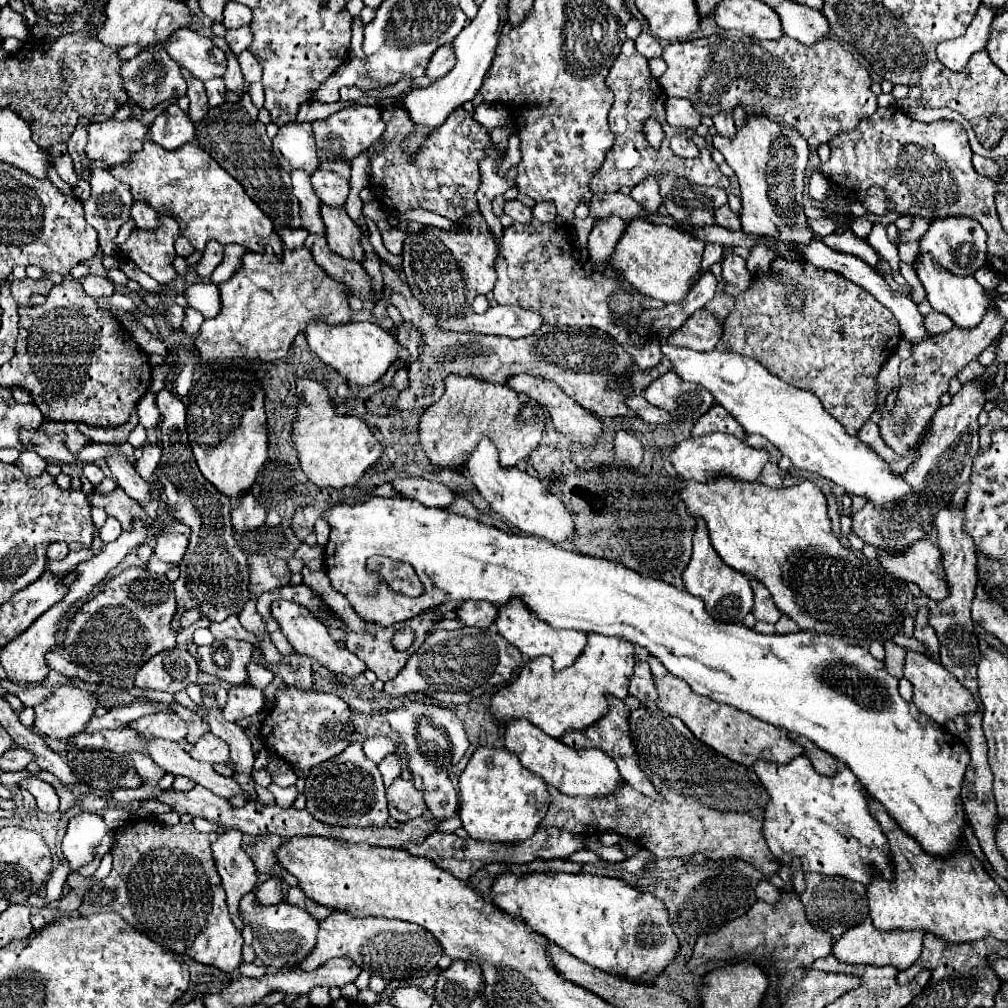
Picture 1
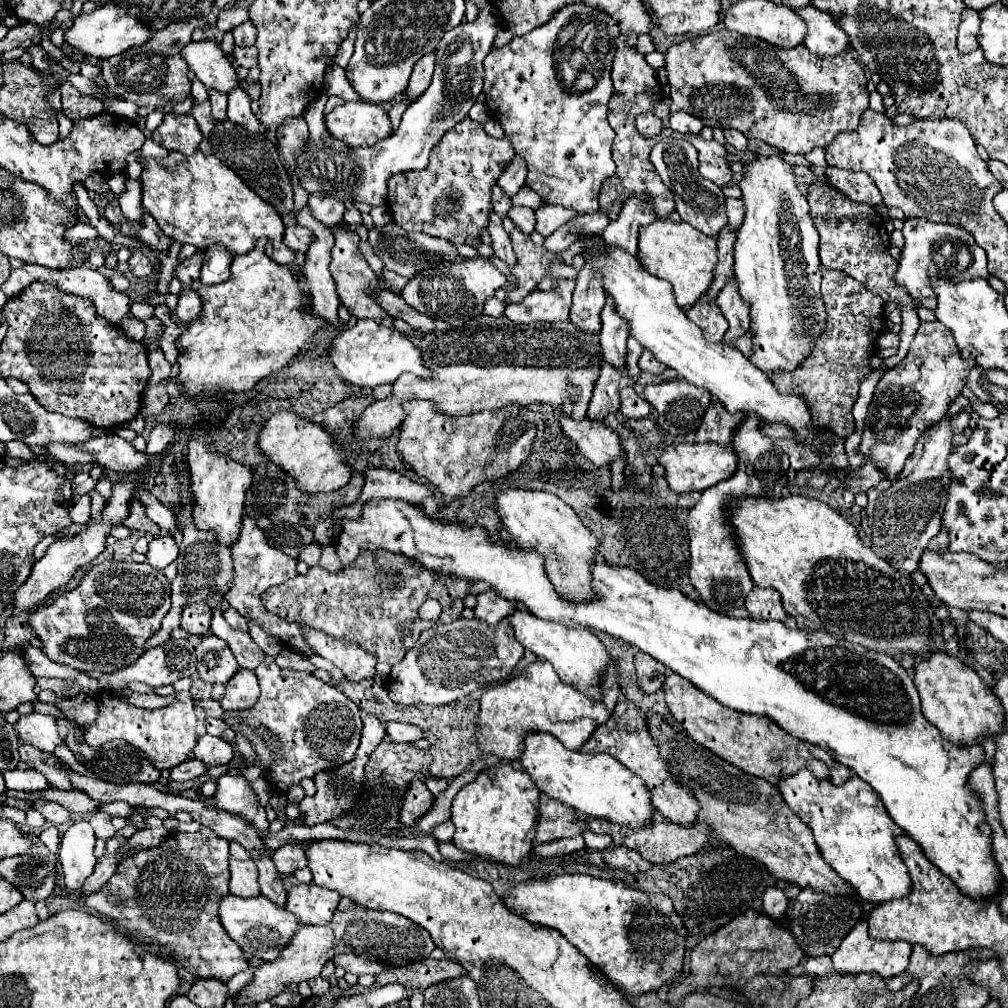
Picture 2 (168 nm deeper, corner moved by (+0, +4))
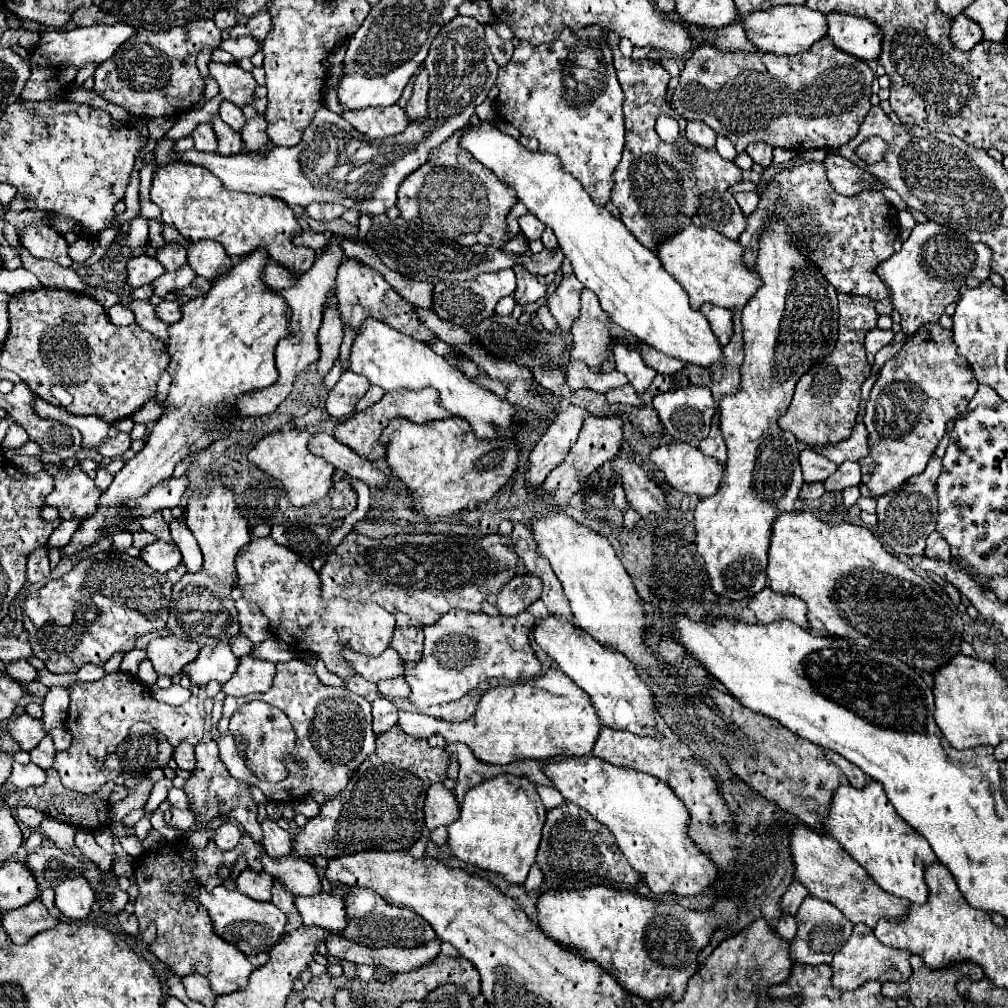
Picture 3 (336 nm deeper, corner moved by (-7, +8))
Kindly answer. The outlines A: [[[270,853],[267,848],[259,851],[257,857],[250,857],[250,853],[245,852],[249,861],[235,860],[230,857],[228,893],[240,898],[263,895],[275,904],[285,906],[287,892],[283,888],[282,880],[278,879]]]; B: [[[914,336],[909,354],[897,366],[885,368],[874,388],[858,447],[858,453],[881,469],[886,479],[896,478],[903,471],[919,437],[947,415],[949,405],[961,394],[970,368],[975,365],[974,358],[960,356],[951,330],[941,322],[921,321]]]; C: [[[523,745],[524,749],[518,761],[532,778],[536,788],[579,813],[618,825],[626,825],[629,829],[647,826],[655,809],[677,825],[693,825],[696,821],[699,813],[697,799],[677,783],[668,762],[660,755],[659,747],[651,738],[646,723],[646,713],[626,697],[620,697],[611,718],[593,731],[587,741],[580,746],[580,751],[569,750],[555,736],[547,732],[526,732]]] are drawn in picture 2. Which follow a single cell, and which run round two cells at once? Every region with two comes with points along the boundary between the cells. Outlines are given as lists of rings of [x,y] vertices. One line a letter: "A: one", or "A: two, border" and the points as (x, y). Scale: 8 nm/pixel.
A: two, border (249, 861), (257, 868), (257, 883), (261, 894)
B: one
C: two, border (580, 751), (606, 752), (612, 755), (642, 781), (649, 791), (650, 802), (656, 808)

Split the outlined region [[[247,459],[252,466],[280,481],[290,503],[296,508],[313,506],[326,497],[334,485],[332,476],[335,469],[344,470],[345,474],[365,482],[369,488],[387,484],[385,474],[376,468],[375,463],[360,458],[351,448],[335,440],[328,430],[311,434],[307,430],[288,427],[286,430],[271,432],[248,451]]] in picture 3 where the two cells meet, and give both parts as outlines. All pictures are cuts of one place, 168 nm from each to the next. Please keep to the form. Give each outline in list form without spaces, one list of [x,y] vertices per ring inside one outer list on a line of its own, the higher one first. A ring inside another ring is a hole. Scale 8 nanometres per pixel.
[[[288,427],[286,430],[264,435],[264,438],[261,438],[247,454],[247,459],[252,466],[281,482],[290,503],[296,508],[317,504],[319,500],[326,497],[334,485],[332,482],[332,476],[335,473],[333,464],[312,454],[311,449],[308,448],[309,441],[311,441],[311,433],[307,430]]]
[[[328,430],[312,433],[308,448],[315,456],[333,464],[334,469],[344,470],[345,474],[365,482],[369,488],[383,487],[387,484],[385,474],[376,468],[375,463],[360,458],[351,448],[335,440],[332,432]]]

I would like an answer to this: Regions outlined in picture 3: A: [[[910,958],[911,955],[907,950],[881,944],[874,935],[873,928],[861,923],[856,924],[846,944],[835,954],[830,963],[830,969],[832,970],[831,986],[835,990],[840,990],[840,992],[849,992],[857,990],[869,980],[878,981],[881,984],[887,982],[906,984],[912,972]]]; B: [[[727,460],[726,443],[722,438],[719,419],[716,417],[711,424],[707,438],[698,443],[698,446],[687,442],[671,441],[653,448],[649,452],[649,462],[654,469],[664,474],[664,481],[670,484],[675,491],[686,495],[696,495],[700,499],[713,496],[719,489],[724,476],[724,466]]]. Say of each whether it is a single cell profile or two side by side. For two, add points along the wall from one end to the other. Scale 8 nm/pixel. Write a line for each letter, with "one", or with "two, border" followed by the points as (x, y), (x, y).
A: one
B: two, border (697, 446), (702, 452), (711, 455), (722, 464)

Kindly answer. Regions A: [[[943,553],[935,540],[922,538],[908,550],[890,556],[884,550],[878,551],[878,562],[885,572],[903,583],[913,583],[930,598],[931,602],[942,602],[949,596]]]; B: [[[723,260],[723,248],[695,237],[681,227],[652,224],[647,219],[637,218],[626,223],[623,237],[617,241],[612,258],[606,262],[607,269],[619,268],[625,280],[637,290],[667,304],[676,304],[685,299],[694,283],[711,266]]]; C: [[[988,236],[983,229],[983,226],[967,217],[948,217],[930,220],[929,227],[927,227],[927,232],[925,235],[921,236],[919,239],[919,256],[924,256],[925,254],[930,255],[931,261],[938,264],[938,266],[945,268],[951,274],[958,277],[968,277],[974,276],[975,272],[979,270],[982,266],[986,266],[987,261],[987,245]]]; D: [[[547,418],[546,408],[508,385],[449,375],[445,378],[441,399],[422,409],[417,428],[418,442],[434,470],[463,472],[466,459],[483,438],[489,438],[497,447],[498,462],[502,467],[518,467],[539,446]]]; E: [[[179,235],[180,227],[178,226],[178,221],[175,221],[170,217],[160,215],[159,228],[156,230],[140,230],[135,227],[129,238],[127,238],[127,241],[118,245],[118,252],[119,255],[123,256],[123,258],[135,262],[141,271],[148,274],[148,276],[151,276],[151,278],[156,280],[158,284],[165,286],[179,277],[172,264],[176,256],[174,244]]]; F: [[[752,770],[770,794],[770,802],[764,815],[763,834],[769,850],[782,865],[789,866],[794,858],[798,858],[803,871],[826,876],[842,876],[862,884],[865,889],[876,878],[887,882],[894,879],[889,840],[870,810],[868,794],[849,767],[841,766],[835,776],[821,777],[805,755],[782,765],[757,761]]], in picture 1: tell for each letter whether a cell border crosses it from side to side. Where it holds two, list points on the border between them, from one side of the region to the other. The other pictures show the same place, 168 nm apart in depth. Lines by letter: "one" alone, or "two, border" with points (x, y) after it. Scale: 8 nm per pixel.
A: one
B: two, border (708, 242), (702, 252), (700, 272), (694, 278), (696, 281)
C: one
D: one
E: one
F: one

